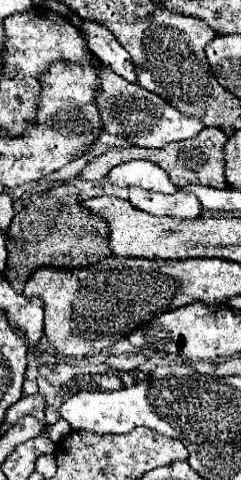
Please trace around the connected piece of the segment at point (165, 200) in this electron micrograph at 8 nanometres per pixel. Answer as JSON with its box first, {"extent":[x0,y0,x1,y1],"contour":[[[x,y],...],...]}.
{"extent":[128,187,202,219],"contour":[[[129,187],[128,201],[152,215],[172,215],[180,219],[196,219],[202,211],[200,201],[194,195],[184,193],[180,189],[172,195],[164,195],[142,191],[141,187]]]}

